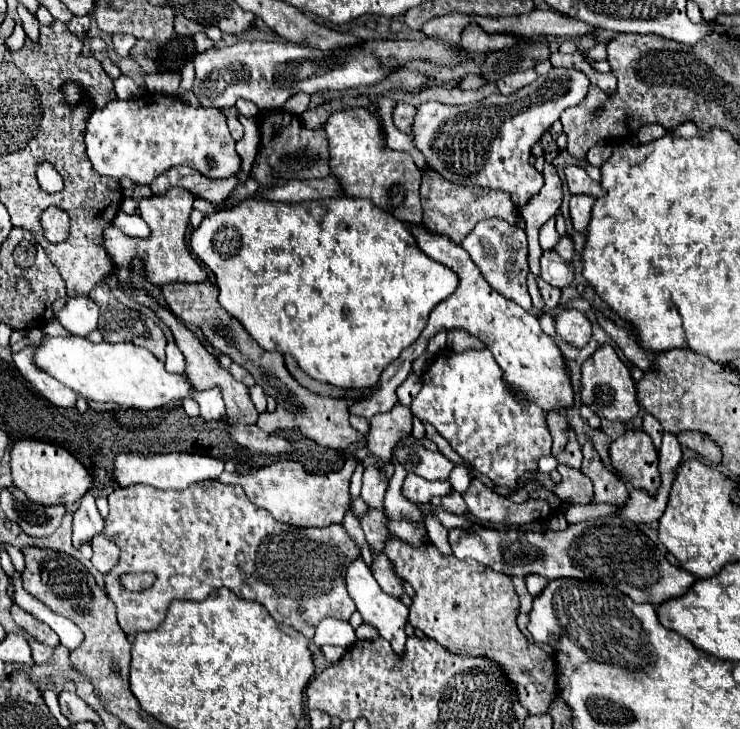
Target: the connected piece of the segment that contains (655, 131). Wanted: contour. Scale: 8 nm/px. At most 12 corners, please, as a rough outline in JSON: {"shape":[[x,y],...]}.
{"shape":[[645,124],[639,128],[641,142],[653,142],[667,130],[659,124]]}

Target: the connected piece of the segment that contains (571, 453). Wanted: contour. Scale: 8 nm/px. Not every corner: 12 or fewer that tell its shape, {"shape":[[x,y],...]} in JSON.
{"shape":[[569,430],[569,444],[557,456],[559,464],[581,466],[581,446]]}

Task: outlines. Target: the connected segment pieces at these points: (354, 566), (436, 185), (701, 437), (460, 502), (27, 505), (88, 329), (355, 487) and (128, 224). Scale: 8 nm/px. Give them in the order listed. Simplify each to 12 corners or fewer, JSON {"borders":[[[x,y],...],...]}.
{"borders":[[[363,560],[347,590],[363,622],[403,656],[409,608],[385,594]],[[423,174],[423,224],[457,244],[479,220],[519,220],[503,190]],[[681,432],[683,446],[711,464],[721,462],[721,450],[701,432]],[[459,492],[435,496],[431,504],[445,512],[467,514]],[[15,486],[1,492],[9,520],[33,538],[51,536],[65,506],[29,502]],[[89,296],[69,298],[57,320],[77,336],[97,328],[99,308]],[[357,465],[349,487],[351,502],[360,496],[363,470]],[[119,212],[113,220],[123,234],[149,238],[147,222],[139,214]]]}

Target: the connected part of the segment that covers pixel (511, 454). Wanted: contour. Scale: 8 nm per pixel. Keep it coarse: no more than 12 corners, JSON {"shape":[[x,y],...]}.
{"shape":[[487,348],[437,352],[409,408],[493,484],[551,452]]}

